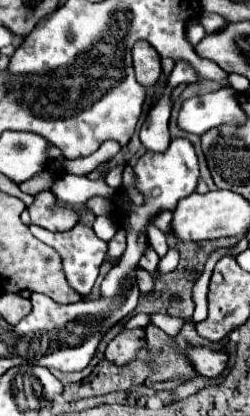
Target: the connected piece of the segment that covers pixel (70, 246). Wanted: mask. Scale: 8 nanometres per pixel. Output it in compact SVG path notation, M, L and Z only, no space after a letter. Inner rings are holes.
M29 225L31 227L31 233L35 237L39 237L45 245L57 249L59 257L61 257L61 267L63 267L63 273L69 281L71 287L75 287L77 293L81 295L89 295L91 293L91 287L99 275L99 267L105 259L105 253L107 253L107 243L101 241L91 227L85 227L85 225L75 225L73 229L69 231L63 231L63 233L53 233L53 231L47 231L39 225Z

